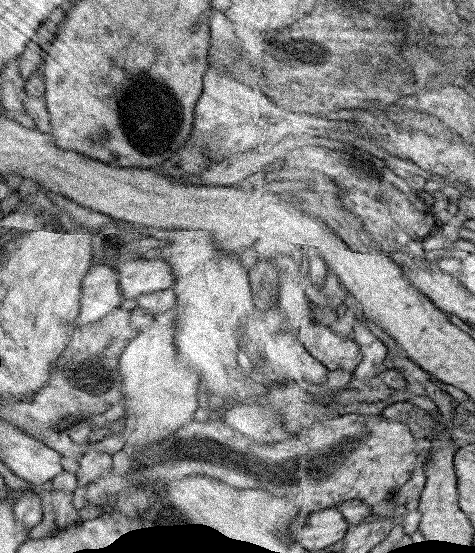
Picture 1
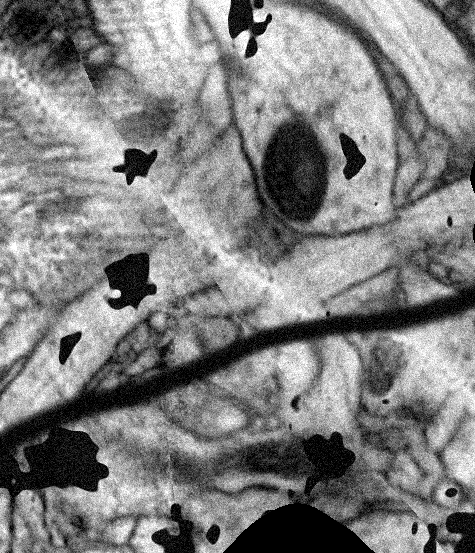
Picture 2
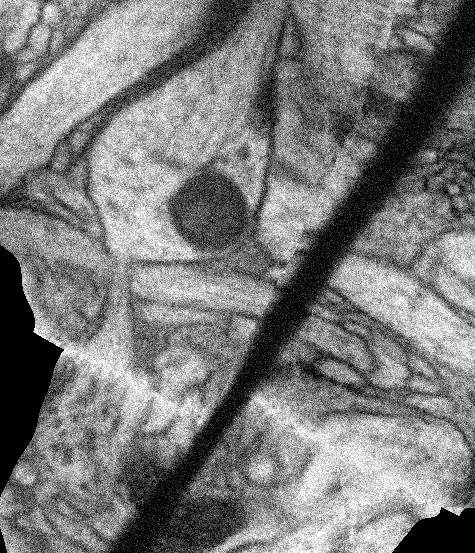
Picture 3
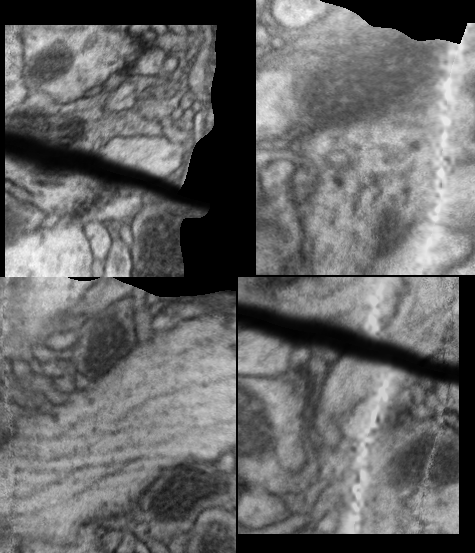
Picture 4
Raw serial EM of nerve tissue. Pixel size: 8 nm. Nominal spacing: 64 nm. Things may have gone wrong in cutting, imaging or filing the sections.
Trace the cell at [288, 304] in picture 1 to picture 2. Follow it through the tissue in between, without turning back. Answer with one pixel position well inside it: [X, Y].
[183, 356]

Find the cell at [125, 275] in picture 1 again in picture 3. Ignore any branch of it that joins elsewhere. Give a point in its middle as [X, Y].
[176, 368]

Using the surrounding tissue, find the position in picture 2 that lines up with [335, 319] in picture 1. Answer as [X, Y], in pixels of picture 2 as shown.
[139, 362]

